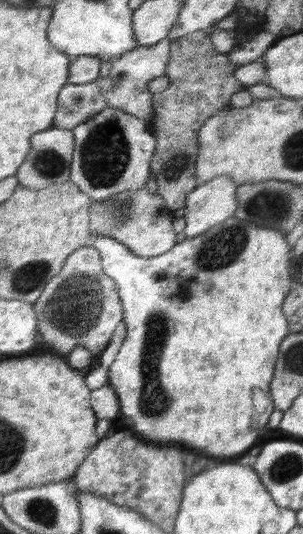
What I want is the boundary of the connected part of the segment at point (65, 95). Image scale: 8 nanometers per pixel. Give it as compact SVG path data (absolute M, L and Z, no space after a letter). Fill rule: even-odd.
M95 82L82 85L67 83L61 89L57 102L54 125L69 130L89 120L108 106L108 101L104 99Z

